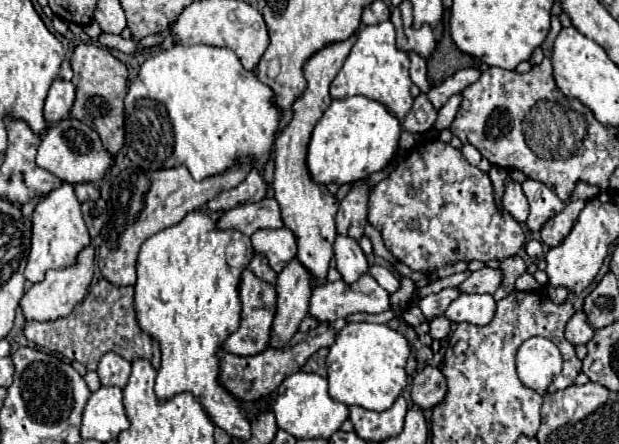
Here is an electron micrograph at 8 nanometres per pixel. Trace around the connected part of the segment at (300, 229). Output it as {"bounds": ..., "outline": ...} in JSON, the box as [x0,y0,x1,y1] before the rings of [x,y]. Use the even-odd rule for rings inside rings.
{"bounds":[275,34,357,286],"outline":[[[357,34],[343,42],[333,42],[319,52],[315,52],[305,64],[303,64],[303,76],[307,82],[307,88],[299,98],[293,102],[293,118],[283,128],[283,132],[277,136],[275,142],[275,200],[281,206],[281,218],[287,230],[295,234],[297,240],[297,260],[307,268],[311,276],[311,286],[323,286],[327,284],[327,270],[329,262],[333,258],[333,242],[335,242],[335,214],[337,214],[337,200],[327,192],[325,186],[319,186],[311,180],[305,158],[307,158],[307,144],[311,138],[311,130],[315,122],[323,116],[323,112],[331,104],[329,96],[329,84],[341,70],[351,46],[355,44]]]}

